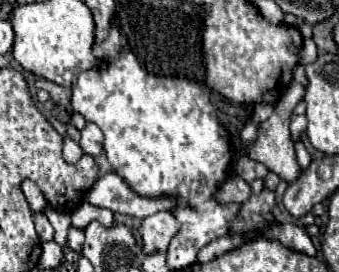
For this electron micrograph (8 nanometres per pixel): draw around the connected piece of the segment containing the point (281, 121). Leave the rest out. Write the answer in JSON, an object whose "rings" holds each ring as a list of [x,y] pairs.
{"rings":[[[292,83],[288,87],[288,91],[282,95],[282,99],[278,101],[272,115],[266,121],[256,125],[258,135],[256,135],[256,141],[252,145],[252,151],[248,151],[250,159],[264,163],[270,171],[278,173],[280,179],[284,179],[286,183],[294,181],[300,175],[300,167],[296,163],[296,151],[294,151],[294,145],[292,145],[292,135],[290,135],[290,115],[292,115],[292,109],[298,105],[298,101],[302,97],[304,97],[304,87],[300,83]]]}

